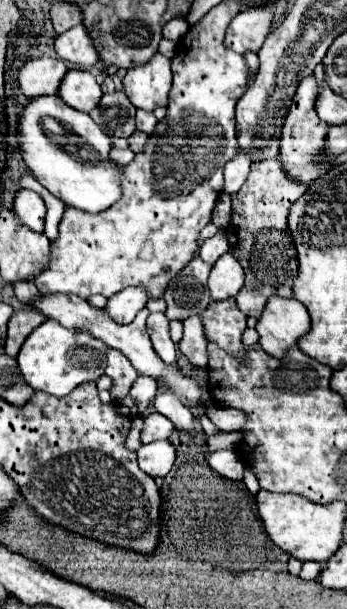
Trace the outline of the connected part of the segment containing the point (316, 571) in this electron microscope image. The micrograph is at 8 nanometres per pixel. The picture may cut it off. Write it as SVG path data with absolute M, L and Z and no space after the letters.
M304 562L302 570L300 570L300 578L302 580L316 580L320 576L320 568L322 568L320 562Z

